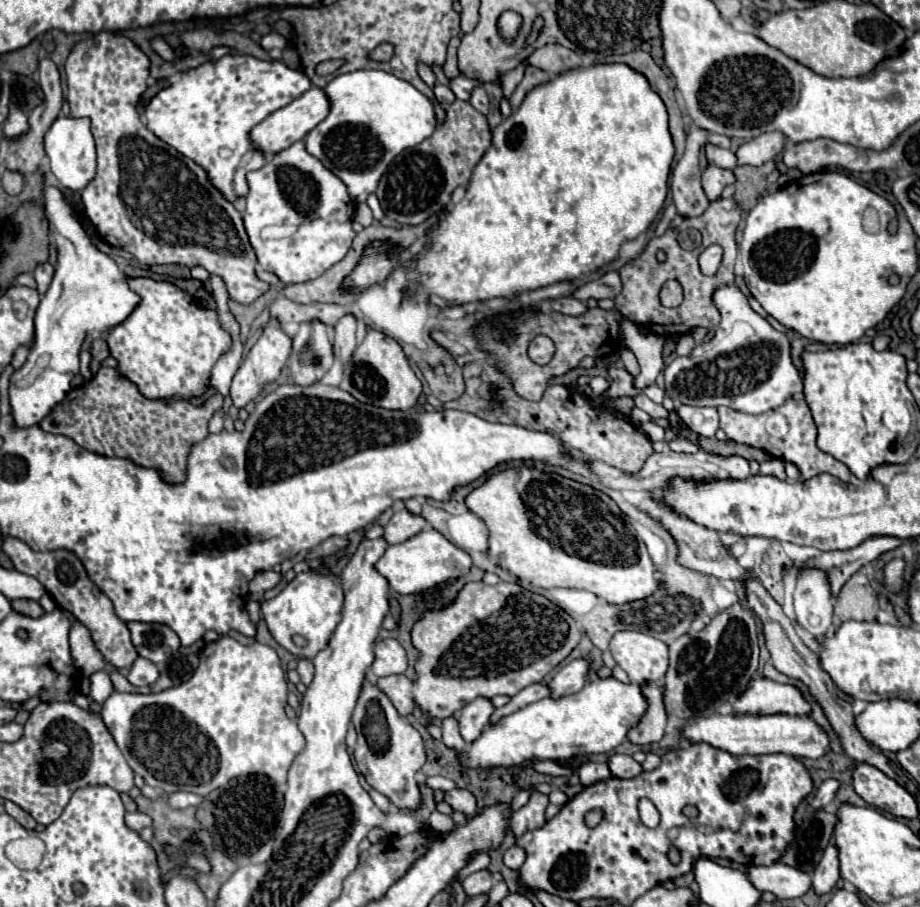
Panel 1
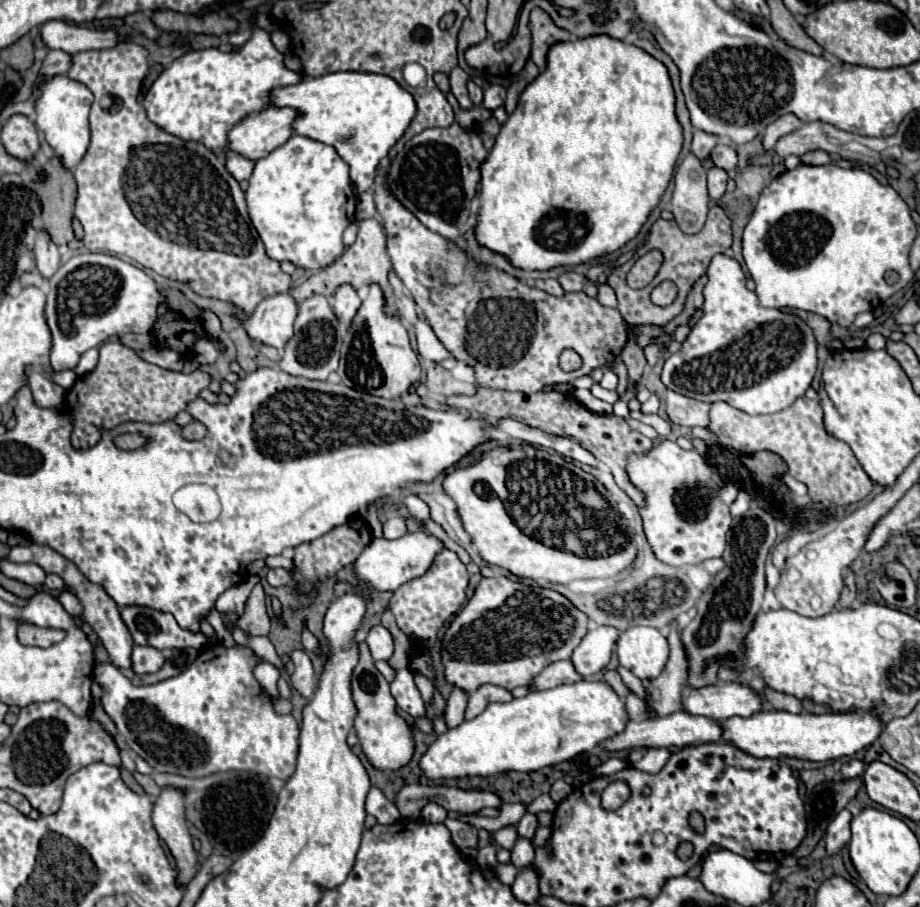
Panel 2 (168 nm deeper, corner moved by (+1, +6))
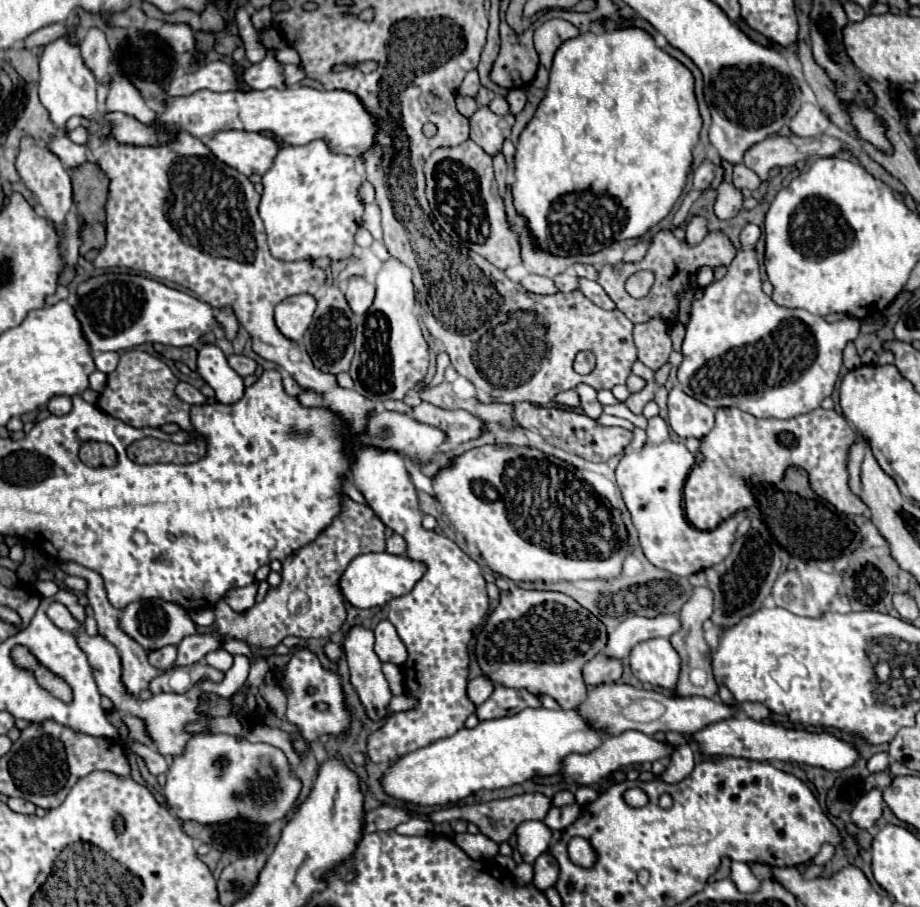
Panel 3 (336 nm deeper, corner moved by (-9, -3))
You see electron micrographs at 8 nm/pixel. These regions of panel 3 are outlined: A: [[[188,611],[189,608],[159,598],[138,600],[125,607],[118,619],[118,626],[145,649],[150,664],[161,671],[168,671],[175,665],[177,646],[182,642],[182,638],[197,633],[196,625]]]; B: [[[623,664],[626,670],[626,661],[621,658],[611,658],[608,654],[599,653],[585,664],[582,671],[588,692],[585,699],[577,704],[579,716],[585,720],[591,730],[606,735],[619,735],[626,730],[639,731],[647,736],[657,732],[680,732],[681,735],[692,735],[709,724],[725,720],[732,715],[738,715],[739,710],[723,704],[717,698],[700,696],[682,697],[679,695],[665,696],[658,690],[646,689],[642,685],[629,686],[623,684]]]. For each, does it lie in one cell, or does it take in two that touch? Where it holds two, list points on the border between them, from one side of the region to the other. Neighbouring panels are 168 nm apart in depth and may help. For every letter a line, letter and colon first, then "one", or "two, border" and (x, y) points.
A: two, border (176, 646), (174, 644), (167, 644), (148, 653)
B: two, border (621, 681), (604, 682), (589, 686)

